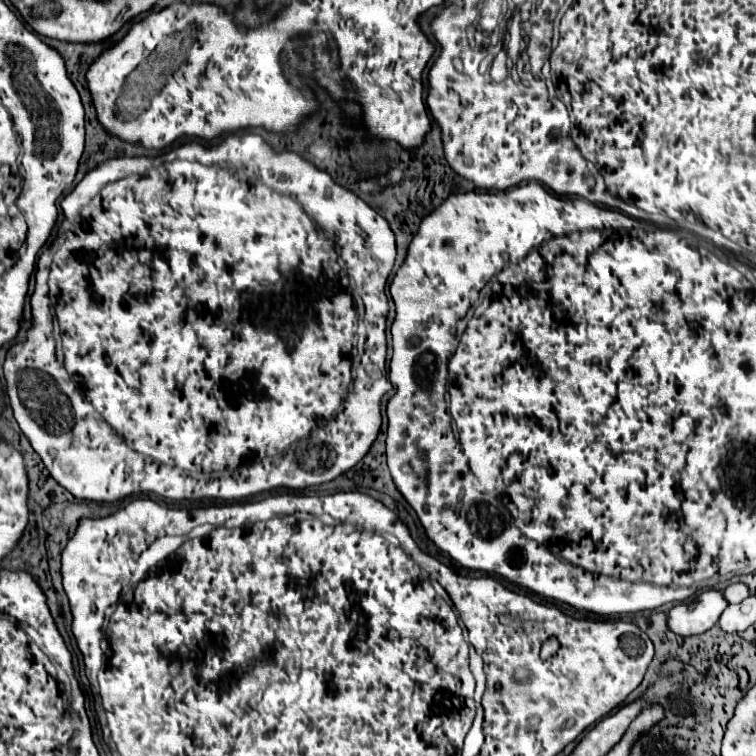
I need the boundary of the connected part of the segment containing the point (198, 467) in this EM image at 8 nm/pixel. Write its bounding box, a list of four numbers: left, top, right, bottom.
[4,133,396,503]

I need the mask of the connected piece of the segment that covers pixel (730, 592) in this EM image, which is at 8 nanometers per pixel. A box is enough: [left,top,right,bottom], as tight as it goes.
[724,583,748,603]

